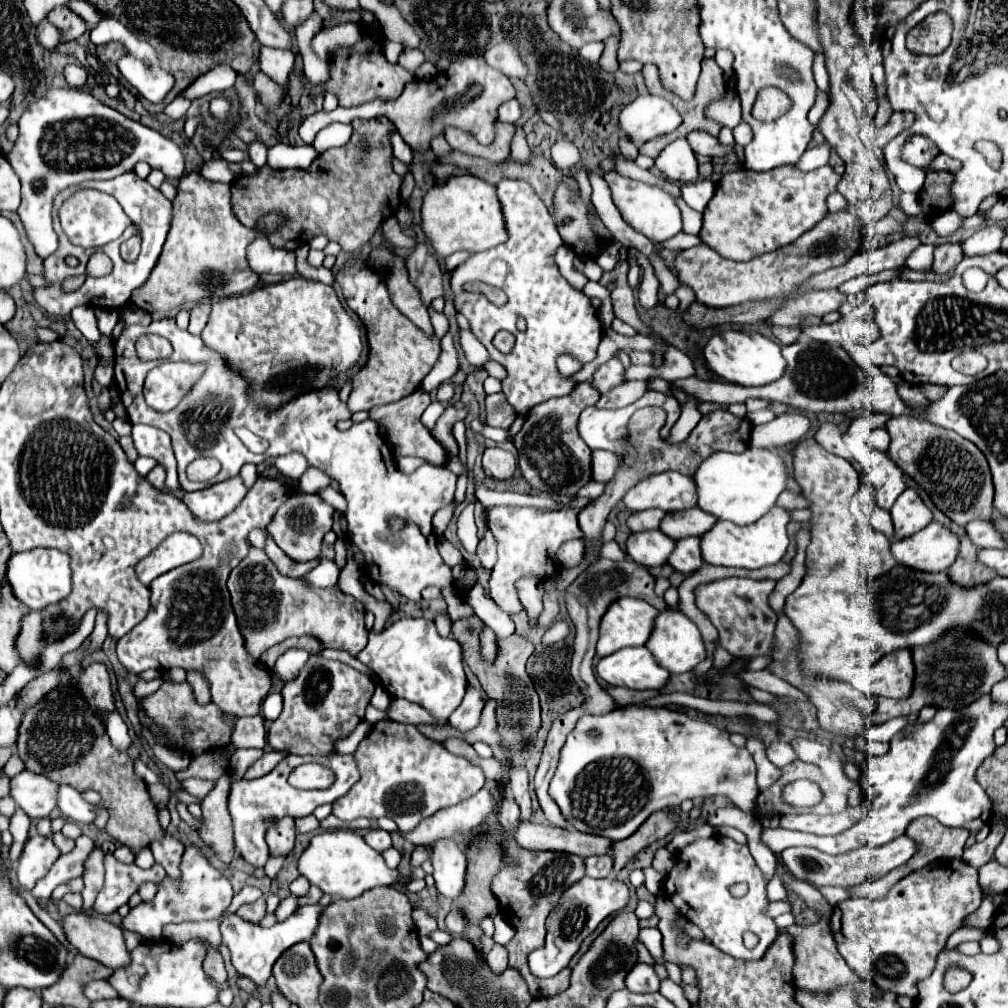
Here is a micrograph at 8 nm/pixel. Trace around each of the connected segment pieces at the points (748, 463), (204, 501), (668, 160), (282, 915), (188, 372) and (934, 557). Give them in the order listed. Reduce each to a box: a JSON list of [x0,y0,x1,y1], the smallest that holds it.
[[695,447,787,525],[183,475,247,521],[655,139,699,183],[275,895,299,921],[145,361,205,411],[891,521,959,571]]

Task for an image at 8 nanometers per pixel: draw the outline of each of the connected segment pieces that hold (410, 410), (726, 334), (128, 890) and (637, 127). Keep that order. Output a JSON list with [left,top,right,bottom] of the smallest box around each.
[[369,389,449,467],[703,331,787,387],[95,855,165,915],[619,95,681,145]]

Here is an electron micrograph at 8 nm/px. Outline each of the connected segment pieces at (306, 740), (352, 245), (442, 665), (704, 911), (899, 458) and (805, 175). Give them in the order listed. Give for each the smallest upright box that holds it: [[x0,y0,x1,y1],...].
[[269,655,375,755],[231,117,403,253],[357,619,467,719],[665,835,779,961],[887,415,993,525],[699,165,841,261]]

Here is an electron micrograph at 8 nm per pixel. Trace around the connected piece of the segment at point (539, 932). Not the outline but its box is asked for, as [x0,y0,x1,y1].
[491,843,585,997]

